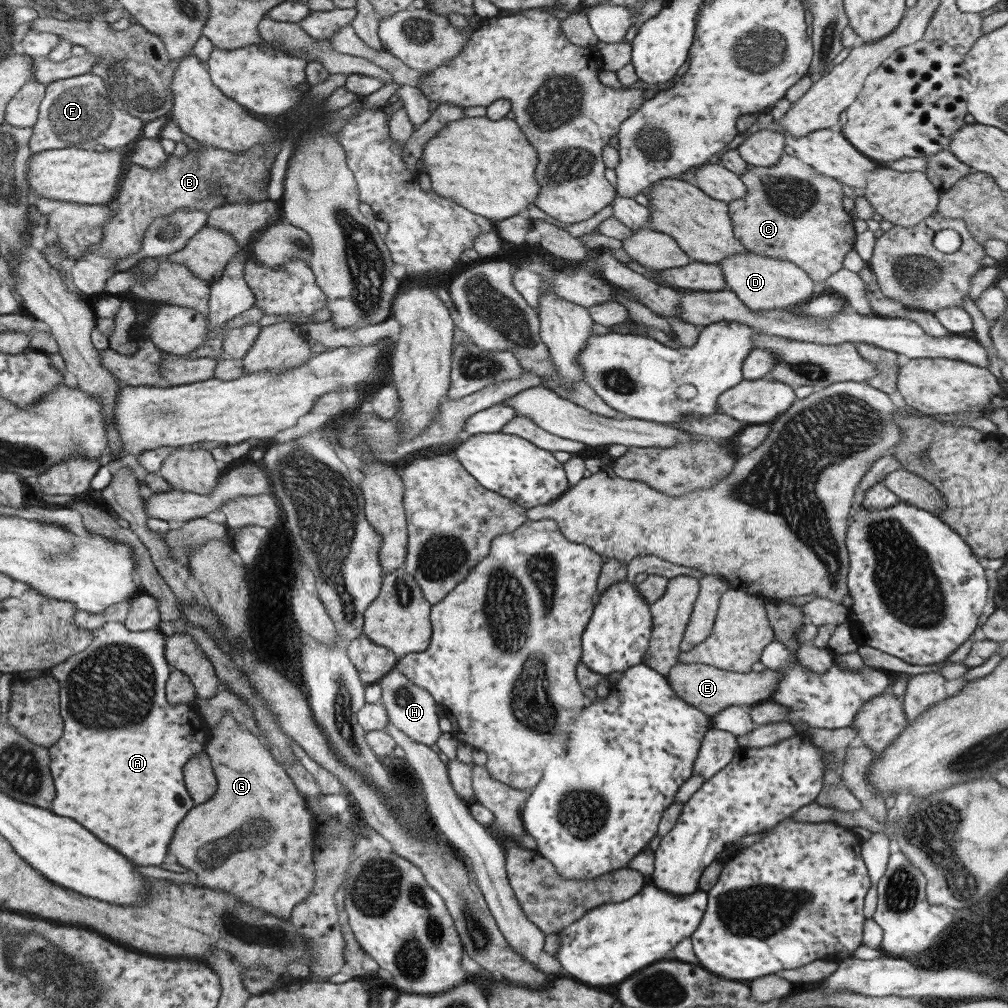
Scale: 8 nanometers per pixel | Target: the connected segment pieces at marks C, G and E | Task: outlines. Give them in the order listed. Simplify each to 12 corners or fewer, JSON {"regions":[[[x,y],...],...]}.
{"regions":[[[783,152],[726,203],[747,251],[815,282],[854,248],[841,185]],[[228,713],[216,791],[167,848],[199,884],[291,920],[312,816]],[[677,662],[673,693],[708,718],[767,700],[780,674]]]}

